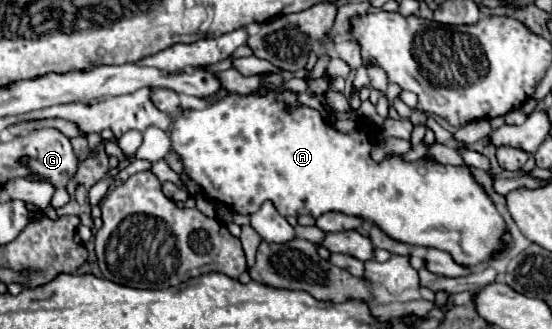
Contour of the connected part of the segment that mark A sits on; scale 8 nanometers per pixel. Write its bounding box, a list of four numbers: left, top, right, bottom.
[172,88,508,266]

